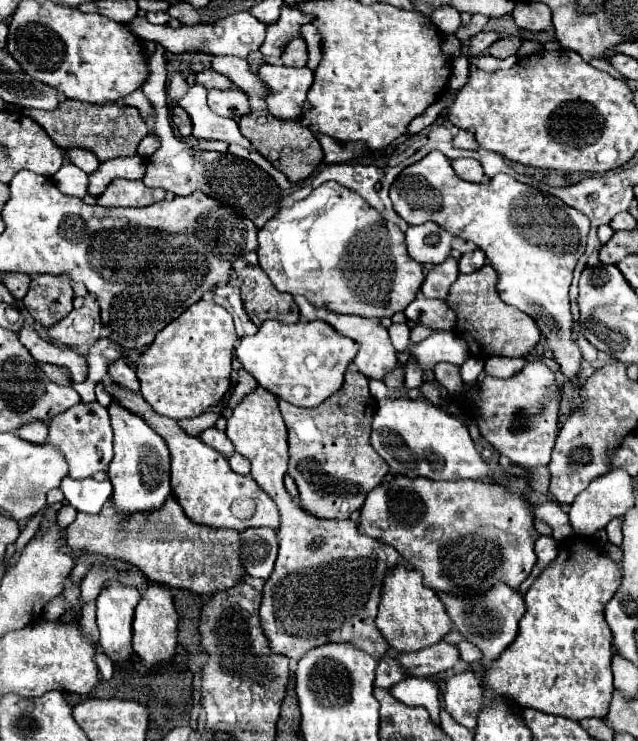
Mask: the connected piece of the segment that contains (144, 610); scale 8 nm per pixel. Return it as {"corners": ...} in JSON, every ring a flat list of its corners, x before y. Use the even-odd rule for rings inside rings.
{"corners":[[160,584,148,586,148,590,142,594,140,604,136,606,132,626,134,626,132,646,134,646,134,652,140,656,140,664,136,664,138,672,146,674,152,664,162,662,174,654,176,632,178,632,178,614,176,614,174,602,172,602,172,594,170,594,170,590,166,590,166,586,160,586]]}

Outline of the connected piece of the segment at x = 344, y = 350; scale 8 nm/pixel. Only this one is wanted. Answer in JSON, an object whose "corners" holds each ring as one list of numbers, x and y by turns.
{"corners":[[266,320,254,336,244,336,236,346,236,356,242,362,242,368,252,374,262,388,276,398,302,408,314,408,330,394,338,392,344,382,346,366,356,352,358,344,338,336,328,324,302,320,290,326,278,320]]}

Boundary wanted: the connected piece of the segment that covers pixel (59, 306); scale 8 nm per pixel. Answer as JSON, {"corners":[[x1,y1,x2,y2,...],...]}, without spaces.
{"corners":[[38,274,30,280,28,294,24,296,24,308,44,326,50,326,72,310,74,290,66,276]]}

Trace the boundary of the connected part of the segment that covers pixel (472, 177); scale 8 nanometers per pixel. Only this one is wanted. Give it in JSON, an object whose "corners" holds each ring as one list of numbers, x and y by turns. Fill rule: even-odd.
{"corners":[[460,158,460,160,454,160,452,162,452,168,454,172,466,180,466,182,484,182,486,176,484,176,484,170,482,170,482,164,474,158]]}

